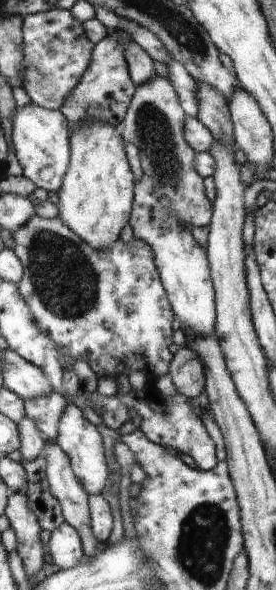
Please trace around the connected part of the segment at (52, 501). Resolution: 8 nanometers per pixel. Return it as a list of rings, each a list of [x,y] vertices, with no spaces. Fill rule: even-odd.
[[[41,453],[34,460],[21,462],[27,471],[25,491],[28,506],[34,511],[41,529],[49,529],[52,532],[64,522],[64,517],[59,501],[51,495],[48,486],[45,473],[47,460]]]

